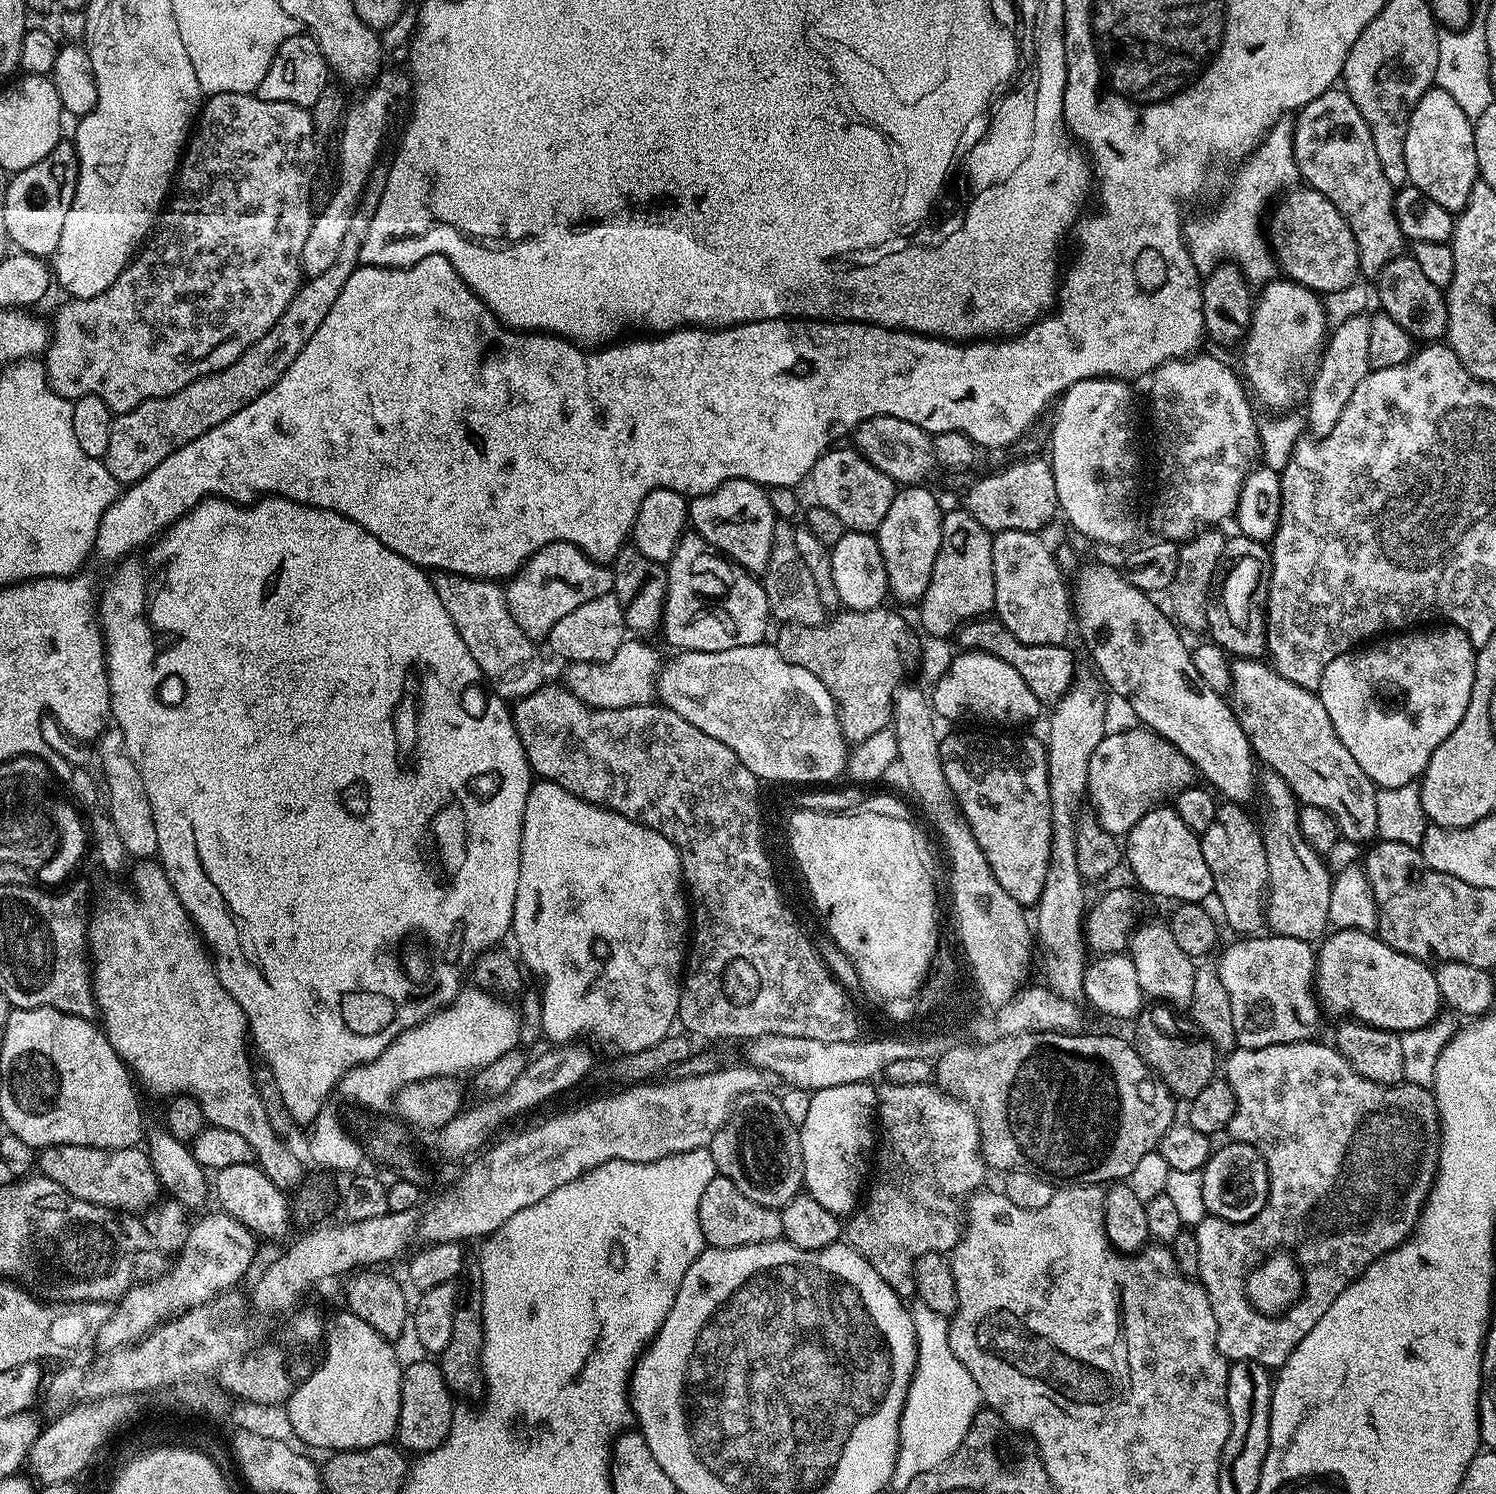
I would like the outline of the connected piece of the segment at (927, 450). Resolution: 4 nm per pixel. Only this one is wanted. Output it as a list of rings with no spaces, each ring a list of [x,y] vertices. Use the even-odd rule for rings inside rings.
[[[875,416],[856,427],[854,447],[882,474],[895,480],[900,486],[920,486],[932,471],[938,468],[936,452],[932,448],[933,437],[923,432],[914,422],[902,422],[902,418]]]

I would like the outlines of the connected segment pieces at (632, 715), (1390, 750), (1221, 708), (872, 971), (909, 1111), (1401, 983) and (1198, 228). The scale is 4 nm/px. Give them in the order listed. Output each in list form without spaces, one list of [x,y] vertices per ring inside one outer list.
[[[545,683],[544,687],[534,690],[528,696],[515,701],[511,705],[512,725],[516,728],[518,738],[522,742],[522,750],[528,759],[528,765],[539,779],[549,780],[574,794],[578,798],[597,804],[600,808],[608,808],[611,812],[622,814],[631,820],[637,820],[656,832],[661,832],[678,850],[680,855],[680,870],[687,895],[690,897],[690,947],[686,952],[686,971],[682,976],[680,989],[680,1014],[678,1024],[685,1033],[693,1037],[701,1036],[704,1040],[741,1040],[747,1042],[755,1036],[778,1034],[790,1038],[814,1038],[818,1042],[850,1042],[861,1035],[860,1020],[856,1017],[856,1008],[850,997],[844,993],[844,988],[832,977],[830,969],[824,965],[822,957],[816,953],[816,948],[803,936],[801,925],[794,928],[788,923],[781,911],[776,892],[769,883],[768,866],[761,855],[756,831],[756,806],[753,803],[753,772],[746,766],[737,763],[732,756],[730,746],[722,746],[718,738],[710,738],[710,734],[702,734],[698,726],[686,722],[674,710],[653,702],[642,706],[626,706],[618,710],[609,708],[592,708],[584,704],[563,683]]]
[[[1451,626],[1439,627],[1432,628],[1429,632],[1404,630],[1399,634],[1392,634],[1387,638],[1380,638],[1368,645],[1357,647],[1351,652],[1334,658],[1334,662],[1330,662],[1330,666],[1326,666],[1326,670],[1320,679],[1318,695],[1322,706],[1326,706],[1326,714],[1330,714],[1330,722],[1334,722],[1334,730],[1338,730],[1338,738],[1342,738],[1346,750],[1350,750],[1350,754],[1354,754],[1354,762],[1358,762],[1358,766],[1362,766],[1362,770],[1370,777],[1372,783],[1380,788],[1406,786],[1419,781],[1420,777],[1424,775],[1430,755],[1456,729],[1458,722],[1462,722],[1462,714],[1466,714],[1466,706],[1470,702],[1470,690],[1474,686],[1476,654],[1478,650],[1472,645],[1470,638],[1462,629]]]
[[[1088,564],[1082,568],[1075,573],[1074,622],[1078,628],[1080,626],[1080,636],[1088,646],[1097,670],[1100,671],[1099,679],[1105,685],[1108,683],[1122,699],[1128,700],[1133,714],[1140,719],[1137,721],[1149,732],[1157,732],[1163,740],[1169,740],[1191,762],[1197,773],[1201,777],[1205,776],[1209,780],[1207,783],[1221,797],[1224,795],[1225,801],[1247,805],[1247,800],[1252,795],[1255,797],[1258,792],[1258,760],[1252,751],[1252,743],[1248,741],[1248,735],[1236,720],[1231,703],[1214,690],[1210,690],[1206,682],[1202,682],[1202,674],[1198,674],[1198,666],[1194,666],[1192,661],[1192,648],[1184,645],[1185,637],[1181,629],[1169,619],[1165,609],[1163,612],[1152,601],[1155,599],[1149,593],[1138,590],[1138,586],[1130,586],[1119,567]]]
[[[867,810],[853,811],[851,814],[837,814],[828,812],[824,816],[801,815],[792,821],[792,844],[795,844],[796,855],[800,857],[804,872],[807,872],[808,880],[811,881],[812,890],[816,900],[819,900],[820,908],[824,908],[824,914],[820,918],[822,926],[832,935],[832,940],[848,955],[850,963],[856,967],[860,975],[861,985],[864,988],[879,989],[879,992],[887,993],[888,996],[900,996],[901,993],[911,992],[912,988],[929,975],[933,967],[932,955],[936,952],[936,902],[938,892],[929,892],[928,877],[924,875],[923,868],[916,857],[916,849],[912,844],[912,830],[915,827],[913,821],[903,815],[899,820],[890,820],[882,810],[866,812]]]
[[[935,1083],[879,1085],[875,1119],[878,1121],[878,1147],[874,1152],[876,1177],[872,1185],[870,1180],[862,1203],[846,1224],[846,1240],[901,1298],[912,1298],[916,1295],[912,1277],[916,1260],[931,1252],[948,1254],[956,1247],[962,1235],[966,1205],[973,1194],[985,1187],[984,1175],[989,1175],[990,1169],[980,1153],[980,1127],[975,1114]]]
[[[1342,928],[1333,931],[1319,945],[1314,991],[1325,1013],[1333,1012],[1336,1016],[1344,1016],[1340,1018],[1351,1018],[1353,1021],[1369,1024],[1371,1028],[1381,1028],[1397,1034],[1418,1030],[1435,1020],[1442,1012],[1435,971],[1423,960],[1395,952],[1379,935],[1360,930]]]
[[[1291,119],[1279,120],[1261,140],[1255,152],[1237,167],[1240,169],[1237,170],[1228,193],[1209,214],[1208,220],[1196,220],[1189,228],[1187,225],[1186,243],[1190,258],[1201,274],[1213,272],[1219,264],[1231,262],[1243,270],[1245,280],[1253,285],[1263,286],[1273,279],[1274,260],[1270,255],[1265,229],[1264,232],[1260,229],[1260,219],[1263,216],[1265,219],[1268,199],[1272,195],[1275,197],[1281,190],[1297,183],[1296,160],[1292,157],[1293,127]]]

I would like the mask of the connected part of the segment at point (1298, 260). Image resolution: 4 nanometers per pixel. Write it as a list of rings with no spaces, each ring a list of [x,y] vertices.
[[[1307,186],[1293,187],[1279,200],[1280,205],[1270,212],[1270,240],[1279,267],[1280,264],[1284,267],[1283,275],[1317,294],[1349,291],[1355,285],[1352,283],[1358,280],[1360,271],[1358,242],[1354,242],[1354,234],[1346,218],[1338,214],[1334,202]]]

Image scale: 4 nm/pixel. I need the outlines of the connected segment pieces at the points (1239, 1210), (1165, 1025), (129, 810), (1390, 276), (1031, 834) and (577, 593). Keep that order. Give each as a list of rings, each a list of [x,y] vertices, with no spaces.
[[[1227,1143],[1213,1151],[1199,1173],[1200,1200],[1207,1215],[1232,1224],[1245,1224],[1260,1213],[1268,1200],[1268,1167],[1254,1146]]]
[[[1152,1002],[1144,1006],[1134,1019],[1136,1026],[1134,1047],[1145,1064],[1172,1091],[1177,1101],[1187,1102],[1194,1099],[1201,1090],[1206,1090],[1206,1086],[1210,1086],[1212,1080],[1217,1079],[1218,1049],[1207,1038],[1201,1038],[1199,1035],[1192,1036],[1189,1040],[1184,1036],[1175,1036],[1172,1032],[1180,1028],[1180,1020],[1175,1015],[1179,1016],[1163,1002]]]
[[[108,726],[100,733],[98,767],[102,769],[106,778],[106,795],[108,795],[106,812],[112,817],[127,855],[136,862],[153,859],[158,853],[158,830],[154,830],[154,814],[150,810],[150,798],[146,798],[146,786],[142,786],[138,766],[134,766],[126,750],[126,738],[122,738],[120,728]]]
[[[1410,254],[1395,256],[1375,277],[1376,296],[1380,299],[1383,315],[1394,318],[1420,342],[1436,342],[1448,331],[1448,302],[1445,293],[1434,282],[1429,282],[1418,270],[1418,262]]]
[[[984,730],[988,732],[956,732],[953,736],[944,736],[940,741],[940,756],[944,759],[944,774],[946,782],[952,791],[952,799],[956,801],[956,806],[960,813],[966,818],[966,822],[970,826],[970,830],[974,834],[974,838],[978,842],[978,846],[982,846],[982,854],[986,854],[986,862],[990,862],[990,870],[994,870],[994,878],[998,878],[998,882],[1002,886],[1002,890],[1006,890],[1006,894],[1010,894],[1010,898],[1014,898],[1018,903],[1025,906],[1035,906],[1040,902],[1040,895],[1044,889],[1046,882],[1046,874],[1048,873],[1048,864],[1052,860],[1052,799],[1050,798],[1050,786],[1048,785],[1048,753],[1046,751],[1046,744],[1043,739],[1040,740],[1036,736],[995,736],[995,731]]]
[[[559,540],[539,548],[517,570],[515,576],[507,581],[504,597],[510,614],[514,614],[514,622],[522,626],[531,640],[540,642],[547,637],[554,622],[566,618],[570,610],[578,610],[582,602],[590,602],[590,598],[613,591],[613,575],[611,567],[591,560],[578,546]]]

